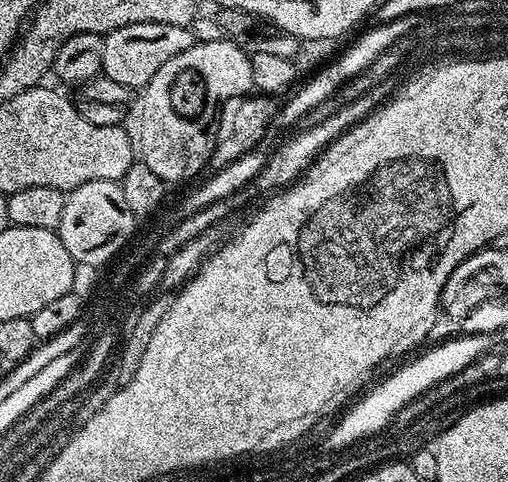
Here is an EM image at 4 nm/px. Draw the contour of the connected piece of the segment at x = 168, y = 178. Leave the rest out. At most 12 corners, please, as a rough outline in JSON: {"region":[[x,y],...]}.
{"region":[[198,40],[144,88],[139,155],[173,185],[215,103],[253,89],[236,40]]}

